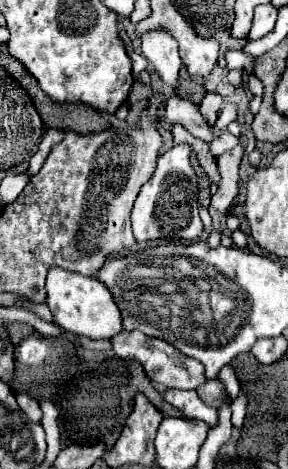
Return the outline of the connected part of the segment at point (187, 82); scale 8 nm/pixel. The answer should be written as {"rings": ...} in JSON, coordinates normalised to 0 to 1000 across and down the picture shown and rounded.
{"rings":[[[632,141],[625,145],[625,179],[618,179],[618,192],[611,192],[618,205],[639,205],[653,213],[667,213],[674,222],[694,222],[708,200],[715,200],[715,188],[701,179],[688,179],[667,162],[646,158],[646,145]]]}

